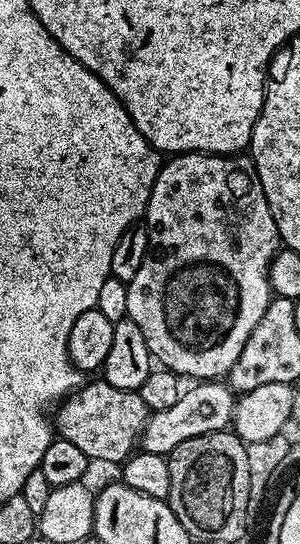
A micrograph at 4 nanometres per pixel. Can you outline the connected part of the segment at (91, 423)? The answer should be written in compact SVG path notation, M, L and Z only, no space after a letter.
M103 380L89 382L61 399L58 407L62 407L58 410L58 418L56 410L57 433L72 440L72 444L81 448L84 456L88 456L95 463L121 464L135 453L152 411L146 407L144 400L140 400L137 390L124 391Z

